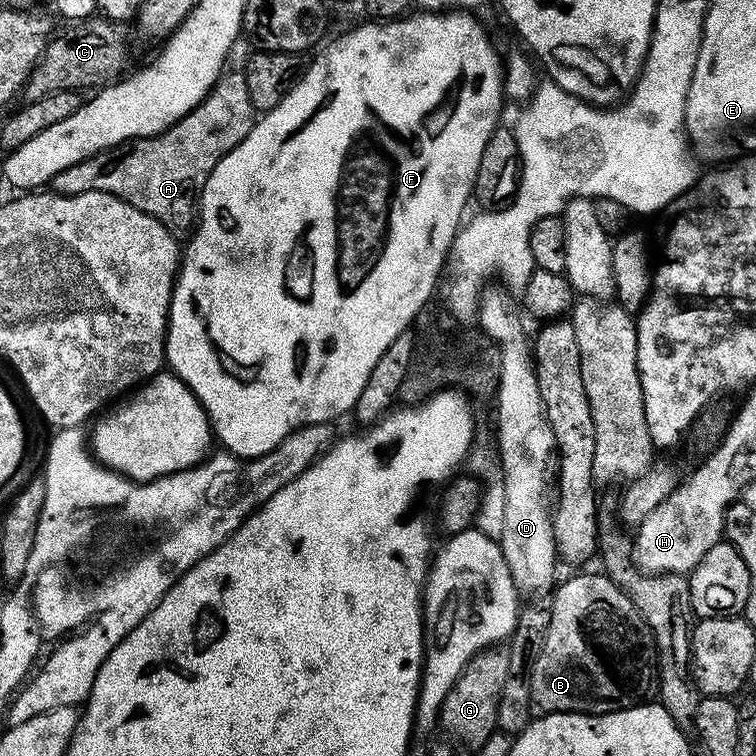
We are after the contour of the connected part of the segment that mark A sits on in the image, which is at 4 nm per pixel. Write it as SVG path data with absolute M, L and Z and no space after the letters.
M225 71L216 81L208 97L194 110L190 110L177 124L172 124L156 136L142 136L139 140L129 140L123 144L117 144L114 148L108 148L96 156L86 158L66 170L62 170L52 180L51 187L63 196L74 194L86 194L87 192L105 192L114 194L130 206L158 218L173 233L187 233L197 223L198 205L200 203L200 191L206 186L214 166L234 146L238 146L250 134L253 124L258 119L258 113L250 102L250 90L246 90L246 78L243 71Z

